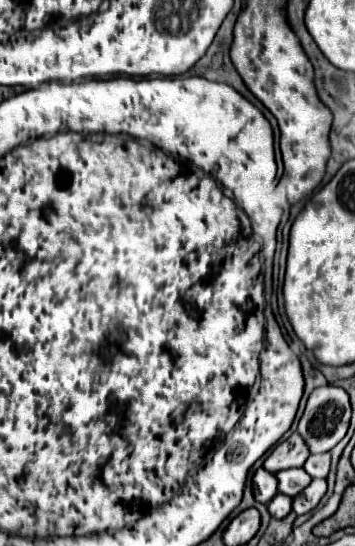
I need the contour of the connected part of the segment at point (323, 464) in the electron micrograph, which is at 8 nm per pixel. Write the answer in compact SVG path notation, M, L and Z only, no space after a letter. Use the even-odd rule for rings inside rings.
M330 452L324 454L316 454L310 456L304 464L304 470L312 476L312 478L326 478L330 472Z

